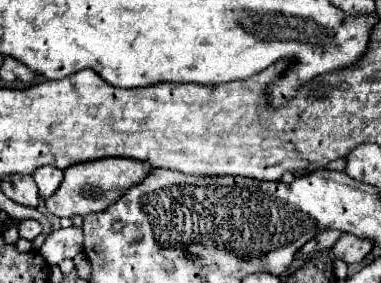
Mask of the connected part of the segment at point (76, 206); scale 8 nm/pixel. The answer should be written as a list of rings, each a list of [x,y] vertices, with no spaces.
[[[113,158],[113,160],[93,160],[75,164],[73,168],[65,170],[65,178],[61,182],[61,188],[47,198],[47,210],[55,216],[87,216],[89,212],[101,212],[109,208],[117,198],[125,194],[127,188],[133,184],[139,184],[143,176],[149,176],[155,168],[151,164],[141,164],[139,160],[125,160],[125,158]]]

